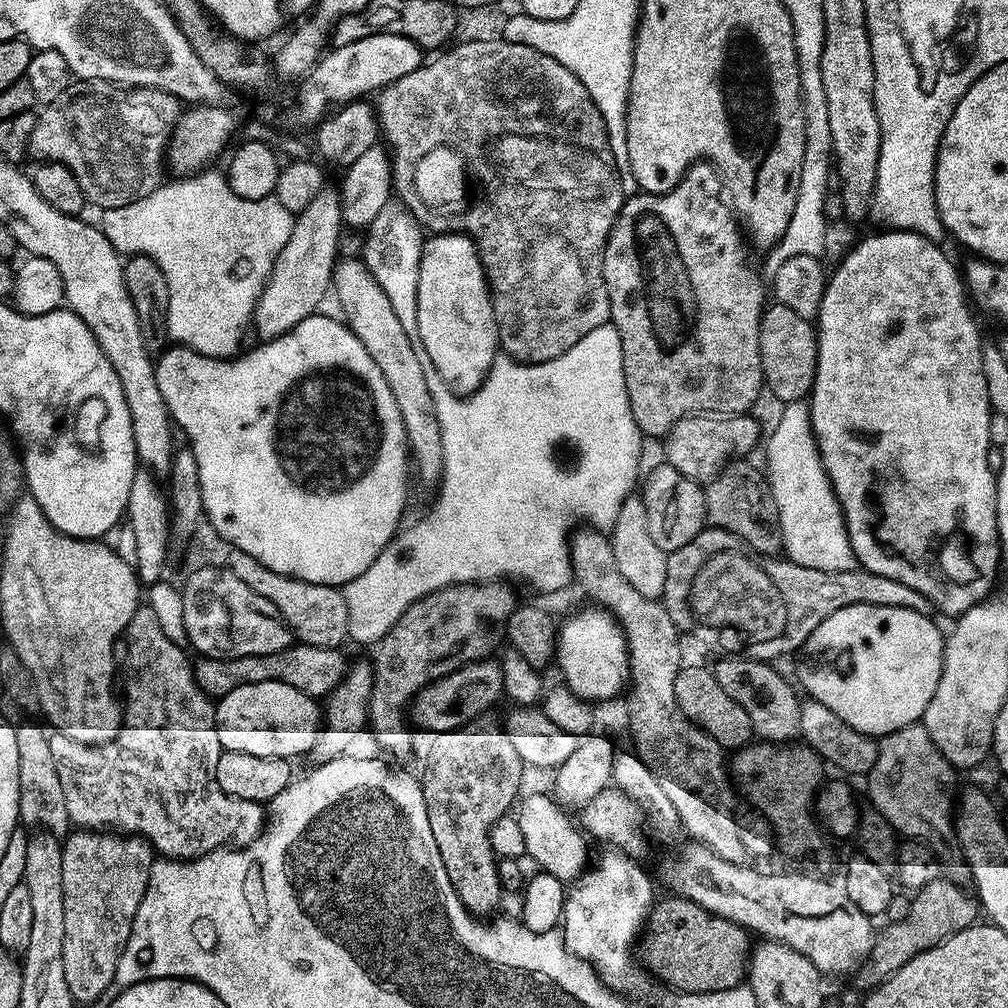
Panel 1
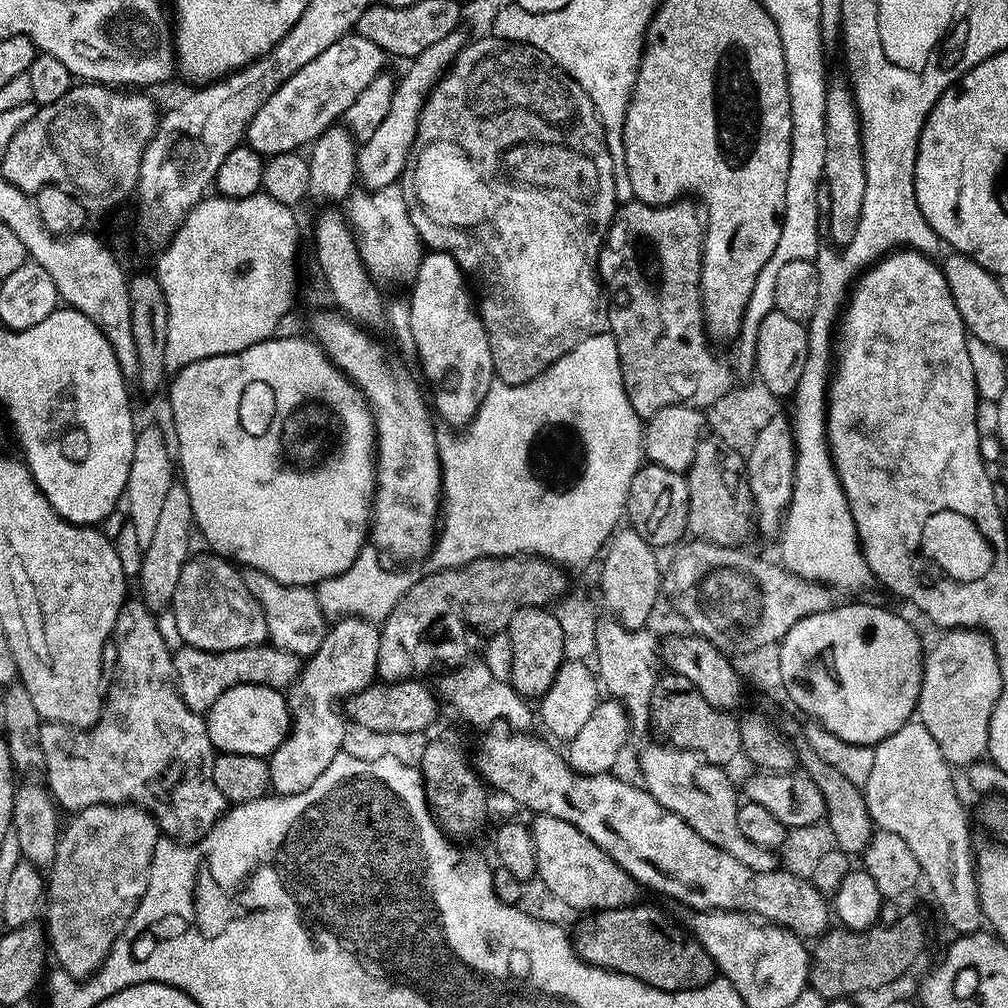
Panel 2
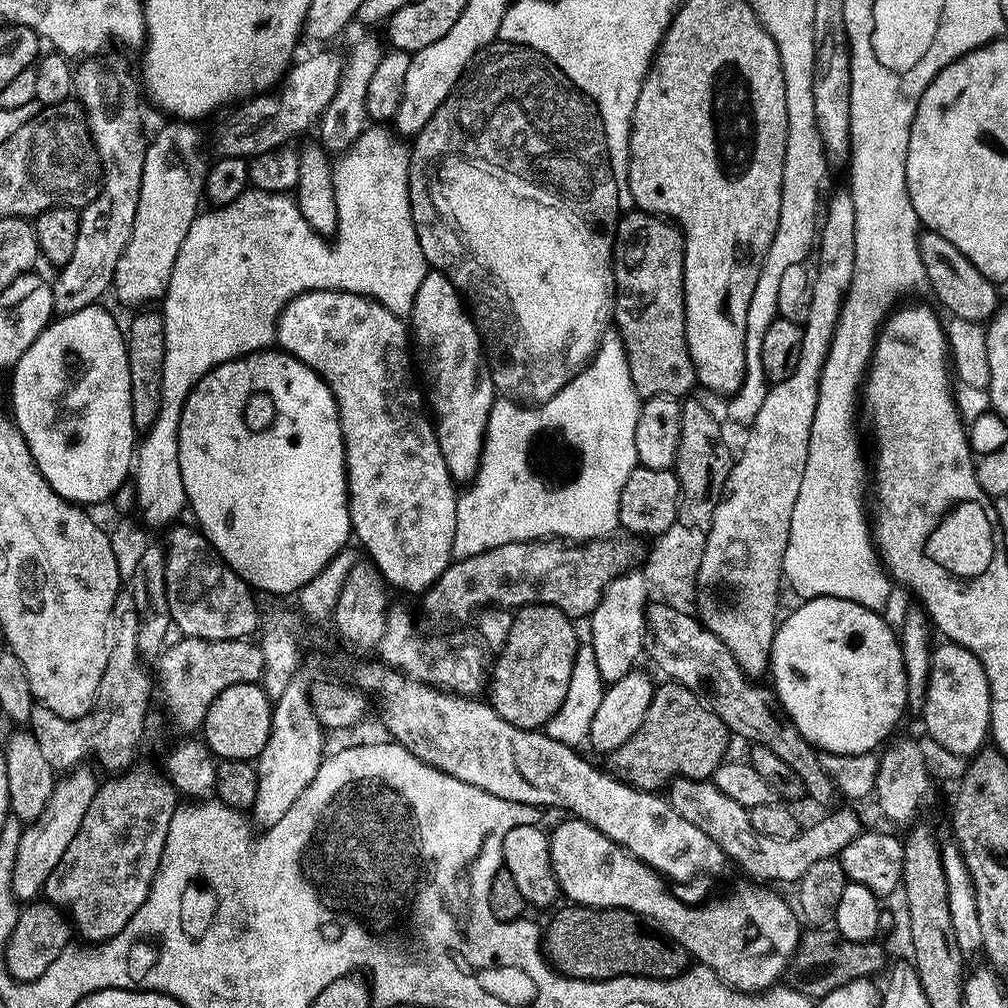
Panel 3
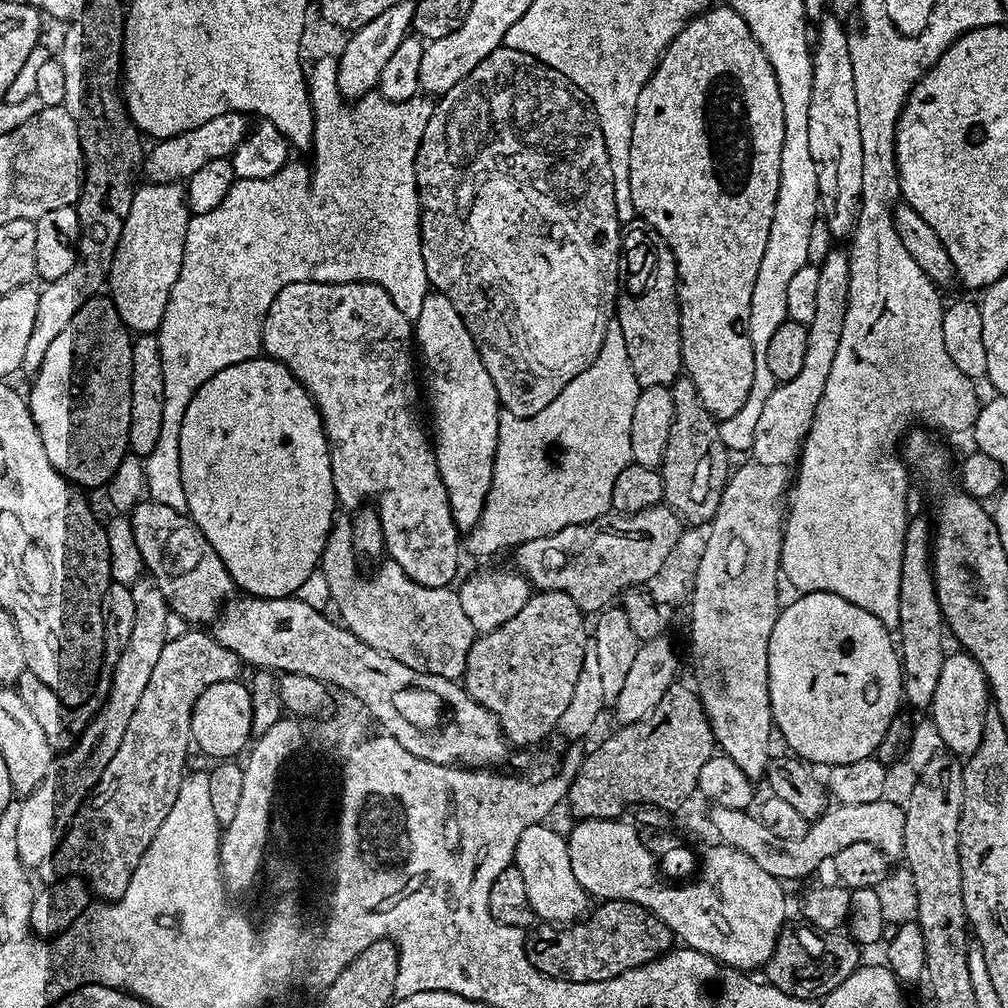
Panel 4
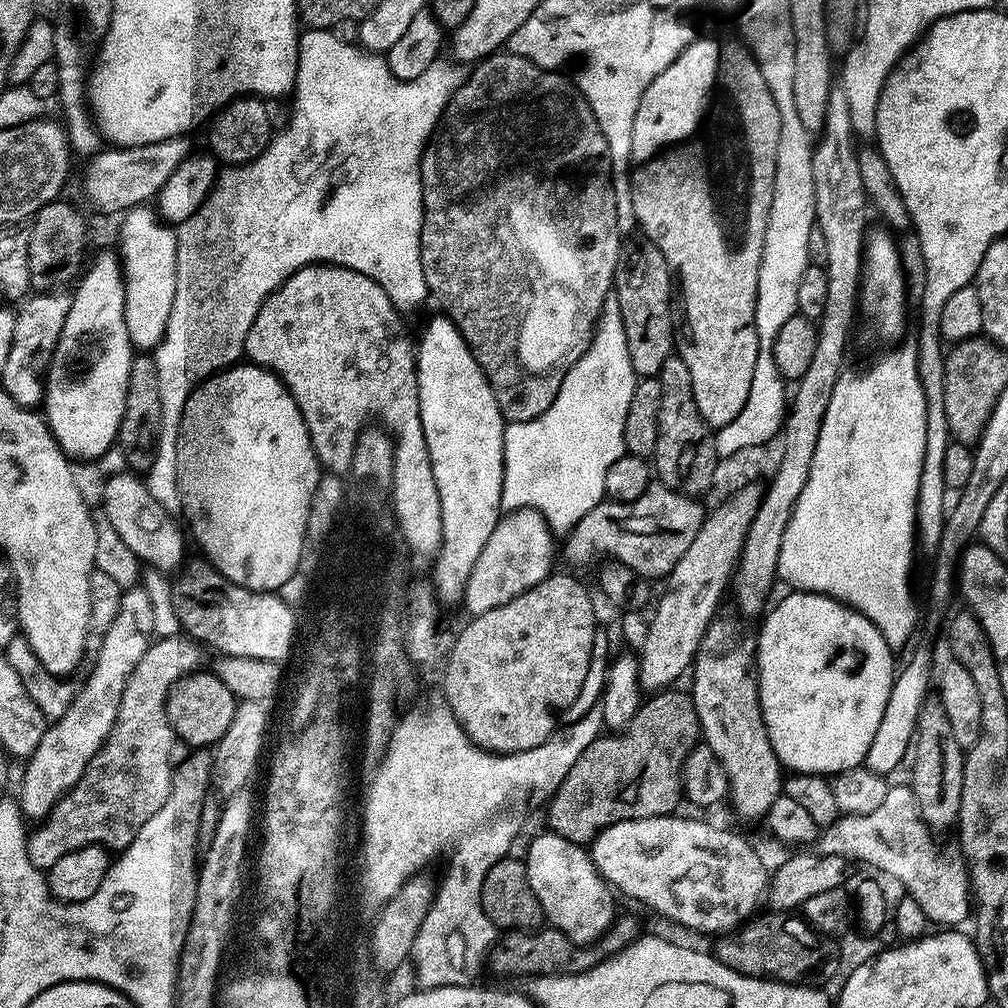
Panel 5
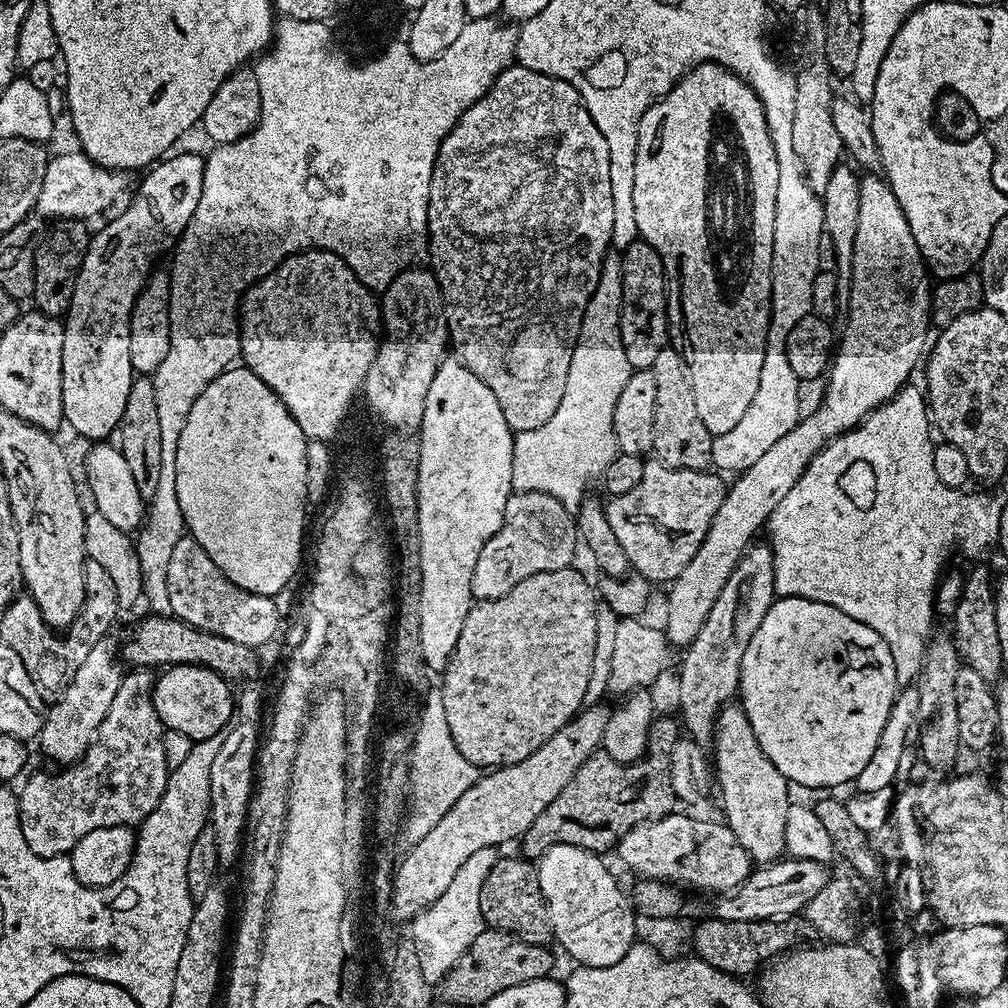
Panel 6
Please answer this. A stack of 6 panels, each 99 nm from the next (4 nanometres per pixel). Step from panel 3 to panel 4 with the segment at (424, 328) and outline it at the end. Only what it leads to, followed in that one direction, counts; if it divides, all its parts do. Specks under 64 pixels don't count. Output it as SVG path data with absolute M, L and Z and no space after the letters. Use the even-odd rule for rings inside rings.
M429 291L426 302L422 302L422 314L414 321L414 340L428 375L426 396L432 399L430 424L434 429L438 474L446 486L457 529L470 530L478 522L490 490L502 411L500 399L490 374L486 374L474 338L450 298Z

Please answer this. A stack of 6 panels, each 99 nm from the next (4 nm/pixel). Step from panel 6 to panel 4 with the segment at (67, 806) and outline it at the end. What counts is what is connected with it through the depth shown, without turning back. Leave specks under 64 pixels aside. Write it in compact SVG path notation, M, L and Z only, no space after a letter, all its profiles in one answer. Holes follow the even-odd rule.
M190 630L186 634L182 634L182 638L174 638L165 644L162 655L159 656L158 663L154 666L154 674L150 674L150 682L146 682L146 690L142 690L142 699L138 701L138 706L134 706L134 715L130 718L130 726L126 726L126 738L122 738L122 746L118 746L118 754L114 754L114 758L110 758L110 766L106 766L106 770L102 770L102 778L98 778L98 782L92 788L88 799L76 811L76 816L72 819L71 824L68 825L58 850L44 865L42 869L43 875L52 876L53 881L62 880L65 876L83 876L88 882L89 889L97 897L103 898L108 902L119 900L123 896L126 886L142 858L142 854L150 846L154 834L158 834L158 826L162 826L162 822L166 819L166 814L170 814L170 809L174 807L174 798L178 798L178 786L183 782L186 775L184 759L188 756L188 744L190 748L190 741L192 740L192 711L196 705L196 699L203 694L206 688L214 686L218 682L240 680L242 676L240 668L242 669L242 662L238 658L238 654L234 654L234 650L228 650L226 646L219 644L211 634L204 630Z

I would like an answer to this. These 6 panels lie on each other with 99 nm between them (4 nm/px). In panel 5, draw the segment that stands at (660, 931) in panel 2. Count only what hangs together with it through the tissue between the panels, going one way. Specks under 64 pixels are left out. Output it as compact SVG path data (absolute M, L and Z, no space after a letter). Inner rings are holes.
M624 914L617 915L608 931L589 945L575 944L566 934L551 926L544 926L539 930L512 930L505 935L508 937L504 941L501 939L491 949L490 962L492 958L493 970L501 972L504 976L524 976L523 978L573 976L590 970L610 956L618 955L619 952L629 948L635 940L640 939L641 935L639 922L634 917Z

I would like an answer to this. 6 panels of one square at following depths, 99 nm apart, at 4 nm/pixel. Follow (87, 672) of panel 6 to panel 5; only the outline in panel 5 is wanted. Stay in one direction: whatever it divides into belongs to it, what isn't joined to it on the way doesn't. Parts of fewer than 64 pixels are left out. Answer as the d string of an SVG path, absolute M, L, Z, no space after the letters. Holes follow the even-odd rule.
M143 586L127 589L118 608L118 618L114 618L110 630L106 630L106 634L99 641L96 665L93 666L84 689L81 687L77 691L66 714L45 727L42 742L38 742L34 754L27 757L25 764L28 765L24 768L24 781L20 784L18 803L21 813L29 821L43 821L52 813L52 808L80 781L100 747L108 741L118 718L118 708L123 691L126 690L126 682L130 674L134 674L134 666L142 662L142 654L146 654L155 636L154 609L150 594L146 594Z

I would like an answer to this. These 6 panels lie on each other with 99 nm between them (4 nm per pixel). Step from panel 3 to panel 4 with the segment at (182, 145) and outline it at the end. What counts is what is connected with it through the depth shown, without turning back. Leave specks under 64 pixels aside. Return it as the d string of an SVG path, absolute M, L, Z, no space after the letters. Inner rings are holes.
M179 183L144 184L142 188L137 187L132 193L130 214L126 214L126 222L122 226L122 238L118 238L118 247L106 277L107 295L118 310L120 321L132 334L152 334L159 329L166 314L170 290L174 282L178 282L178 274L182 270L186 230L190 219L186 192Z

